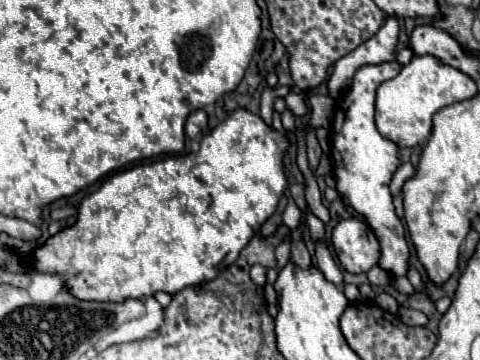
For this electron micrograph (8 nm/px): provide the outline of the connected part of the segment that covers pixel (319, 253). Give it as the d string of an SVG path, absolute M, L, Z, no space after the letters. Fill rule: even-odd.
M316 240L314 242L314 256L316 256L316 262L318 262L318 268L322 270L322 274L336 286L342 286L342 272L340 268L336 266L334 258L330 256L326 244L322 240Z

